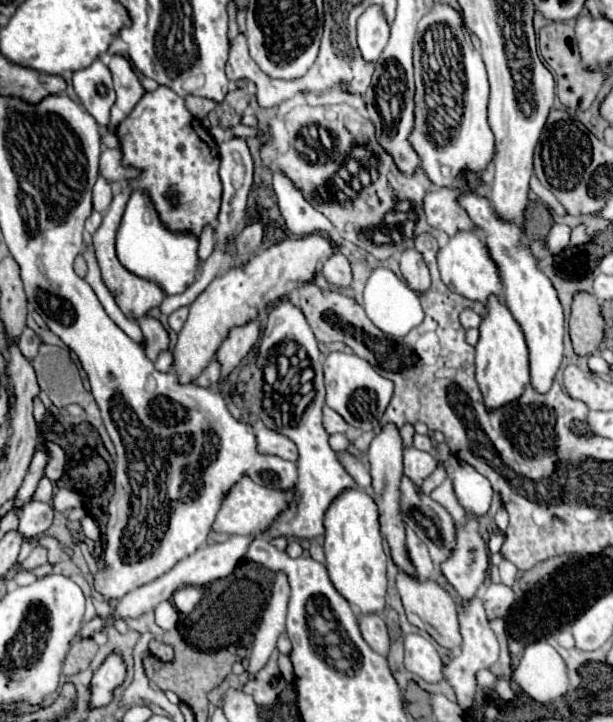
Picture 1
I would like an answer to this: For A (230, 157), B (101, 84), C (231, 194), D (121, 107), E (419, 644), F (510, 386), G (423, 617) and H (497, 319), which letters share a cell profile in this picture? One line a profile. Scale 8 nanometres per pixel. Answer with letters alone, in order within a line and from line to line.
A C
B
D
E
F H
G

